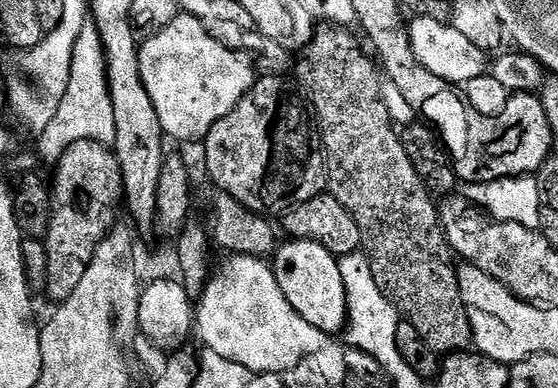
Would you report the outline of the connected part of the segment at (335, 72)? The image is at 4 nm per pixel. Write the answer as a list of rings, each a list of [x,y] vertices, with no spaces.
[[[323,23],[316,28],[315,33],[311,36],[311,41],[309,44],[305,46],[304,49],[301,50],[301,56],[303,57],[300,59],[300,61],[297,61],[297,67],[299,63],[299,77],[297,76],[297,81],[300,86],[308,94],[311,93],[319,93],[319,105],[320,109],[317,109],[317,129],[318,132],[321,134],[321,144],[323,147],[323,151],[325,154],[325,177],[326,177],[326,188],[329,190],[332,197],[335,197],[337,199],[337,203],[341,203],[341,207],[345,207],[345,211],[349,211],[349,215],[353,215],[353,223],[357,223],[357,227],[361,231],[361,239],[363,240],[363,244],[361,246],[362,252],[365,254],[368,261],[371,262],[371,270],[373,271],[373,279],[377,279],[377,287],[381,287],[381,291],[385,294],[386,297],[389,298],[391,302],[394,303],[395,309],[398,311],[400,318],[404,321],[408,321],[409,323],[413,323],[413,327],[417,327],[417,331],[421,334],[421,339],[425,339],[425,343],[429,346],[429,348],[432,349],[434,353],[440,354],[440,355],[448,355],[452,353],[461,353],[467,350],[470,350],[472,348],[473,342],[471,340],[471,324],[469,323],[469,315],[467,314],[467,308],[465,307],[465,303],[461,299],[461,291],[459,290],[459,271],[457,268],[457,258],[451,248],[450,243],[447,241],[447,234],[441,224],[441,213],[440,210],[437,208],[435,209],[435,202],[436,198],[433,196],[433,194],[430,192],[430,190],[427,189],[426,184],[422,181],[422,179],[419,177],[417,171],[414,169],[413,163],[410,161],[410,159],[406,155],[405,147],[402,145],[400,141],[400,134],[397,132],[396,126],[393,124],[391,117],[389,115],[389,111],[386,109],[386,103],[383,101],[383,94],[380,92],[381,89],[381,80],[379,81],[379,77],[377,74],[375,74],[375,69],[377,71],[377,65],[374,60],[370,57],[366,57],[365,54],[363,54],[363,49],[361,46],[359,46],[359,41],[357,38],[354,37],[353,34],[349,33],[351,31],[348,31],[344,26],[342,25],[334,25],[334,24],[328,24]]]

